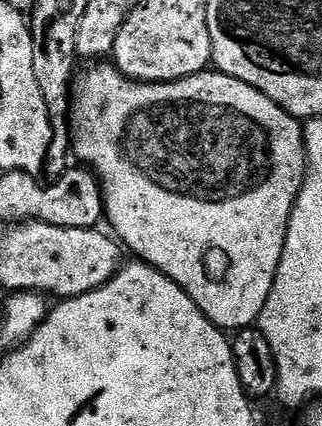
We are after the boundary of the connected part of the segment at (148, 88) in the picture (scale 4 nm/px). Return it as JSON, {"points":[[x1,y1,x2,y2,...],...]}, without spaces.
{"points":[[102,60,87,66,90,67,82,75,79,73,73,79,69,92,72,154,75,159,78,157,82,161,79,163,93,170,102,184,104,218,107,223,110,221,109,229,125,249,127,246,134,253,131,255,135,259,154,266,162,274,167,274,219,330,237,332,246,327,253,327,262,315,264,304,272,292,274,277,284,252,290,217,298,193,302,191,302,181,306,178,306,140,303,123,293,118,284,108,280,108,271,98,264,96,264,92,244,84,244,80,236,80,221,72,193,74,192,77,182,78,178,82,135,82,133,78,121,74,117,65,109,61]]}

